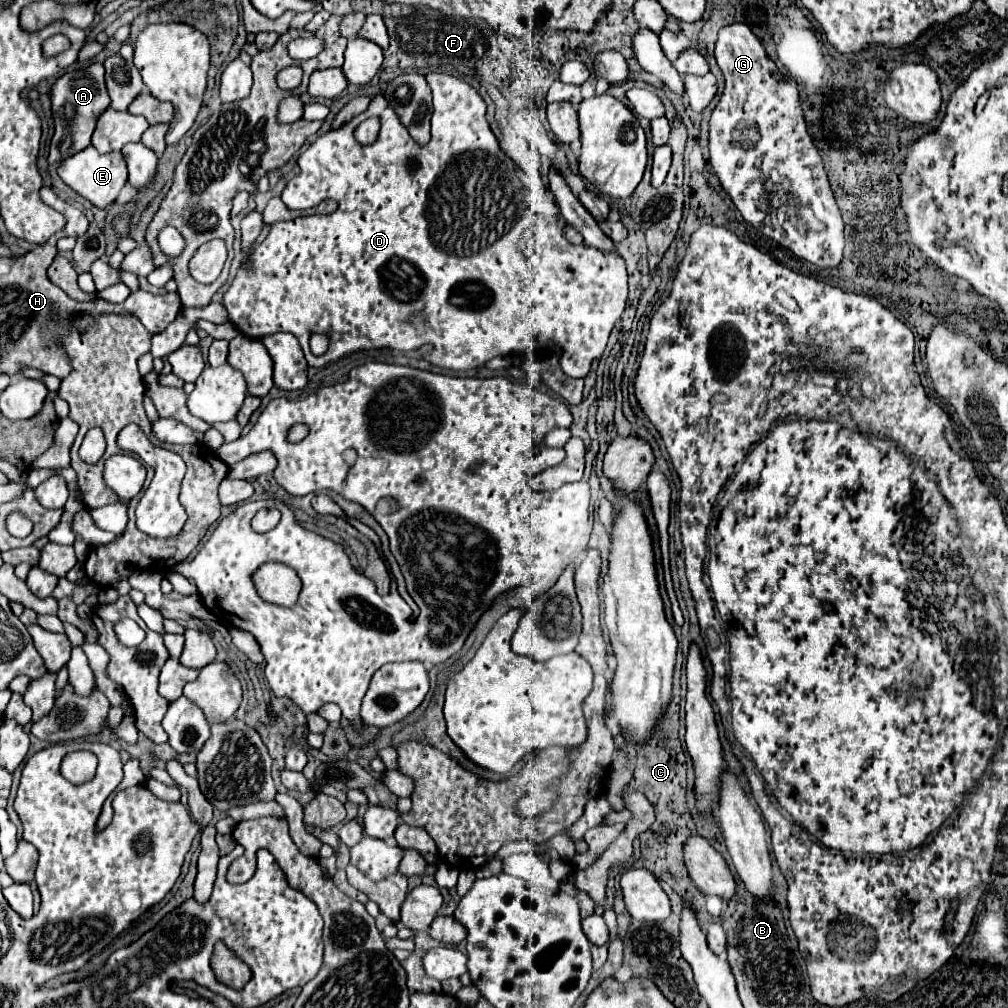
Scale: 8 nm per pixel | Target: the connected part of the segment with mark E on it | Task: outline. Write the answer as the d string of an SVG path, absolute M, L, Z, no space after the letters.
M93 146L77 152L75 156L67 158L65 162L61 162L59 166L59 176L61 180L71 186L75 192L79 192L83 198L87 198L89 202L93 202L97 208L107 208L109 204L115 202L119 190L125 186L127 182L127 166L123 160L121 152L109 152L109 154L99 154Z

